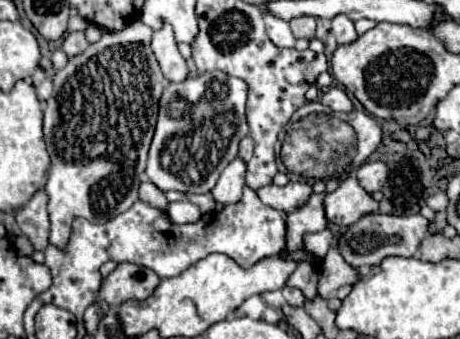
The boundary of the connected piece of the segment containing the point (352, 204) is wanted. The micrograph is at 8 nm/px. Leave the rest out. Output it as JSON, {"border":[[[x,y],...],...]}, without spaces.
{"border":[[[356,177],[344,179],[336,191],[324,197],[326,219],[336,225],[352,225],[366,213],[376,213],[378,203],[360,187]]]}

